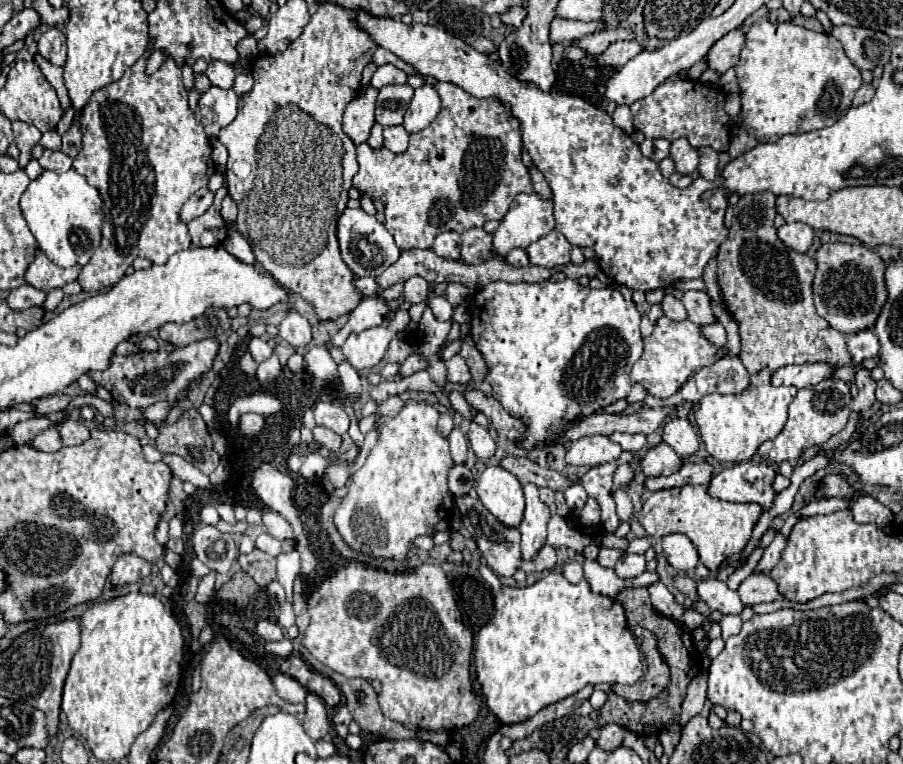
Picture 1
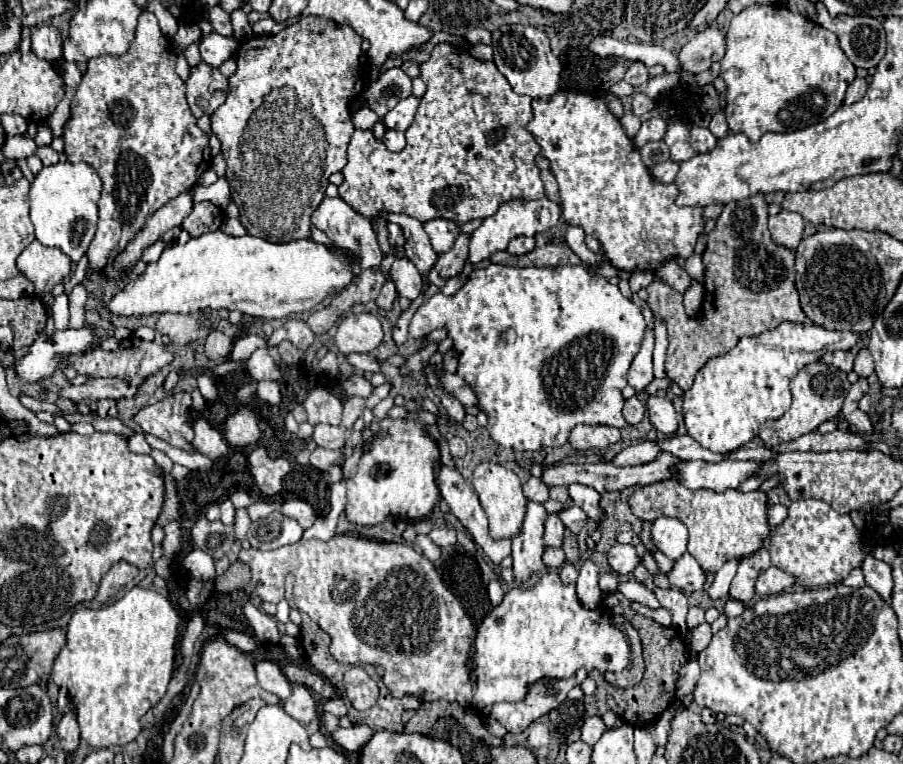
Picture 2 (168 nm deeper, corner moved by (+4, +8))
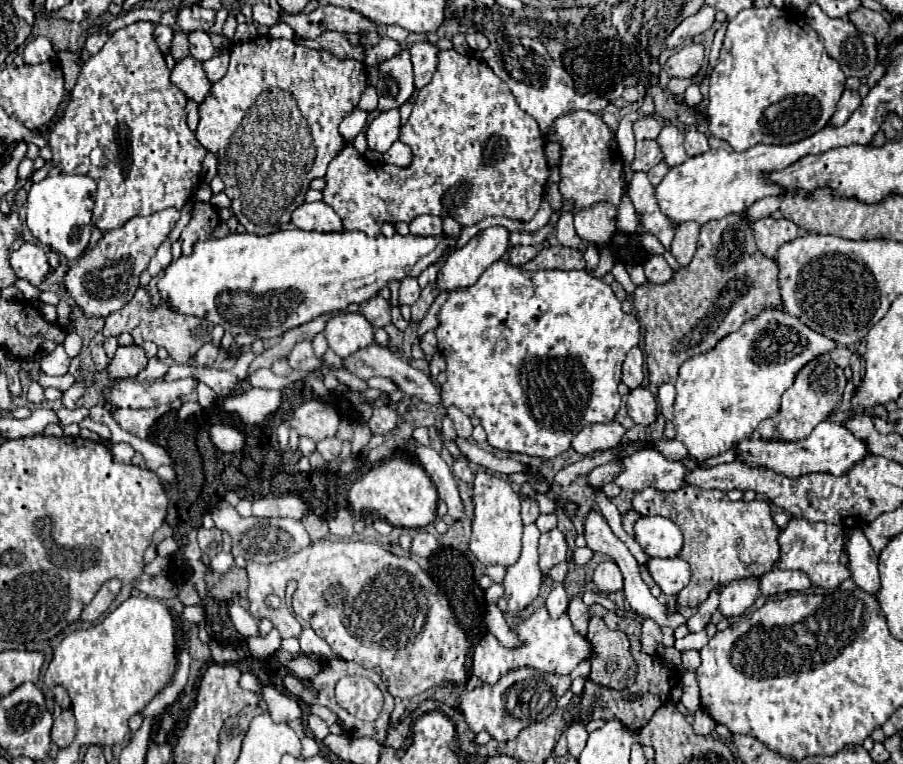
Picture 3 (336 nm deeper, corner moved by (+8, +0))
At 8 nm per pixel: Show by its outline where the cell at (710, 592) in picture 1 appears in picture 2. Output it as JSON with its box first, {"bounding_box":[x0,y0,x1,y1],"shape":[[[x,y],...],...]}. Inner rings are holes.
{"bounding_box":[669,554,707,594],"shape":[[[683,554],[675,562],[673,570],[669,572],[669,582],[673,586],[677,586],[679,590],[683,590],[685,594],[703,590],[705,578],[707,578],[707,574],[703,572],[703,568],[699,566],[699,562],[691,554]]]}

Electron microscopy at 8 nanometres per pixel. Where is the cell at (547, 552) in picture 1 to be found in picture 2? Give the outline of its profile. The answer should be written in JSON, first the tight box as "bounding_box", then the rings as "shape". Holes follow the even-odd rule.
{"bounding_box":[543,546,565,570],"shape":[[[547,546],[545,554],[543,554],[543,564],[547,568],[553,568],[553,570],[561,568],[565,564],[565,552],[563,552],[563,548],[551,548],[551,546]]]}

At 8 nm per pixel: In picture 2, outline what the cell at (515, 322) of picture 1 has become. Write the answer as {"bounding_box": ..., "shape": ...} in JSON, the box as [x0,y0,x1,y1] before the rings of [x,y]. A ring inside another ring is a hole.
{"bounding_box":[409,264,645,450],"shape":[[[489,264],[487,268],[473,270],[469,274],[469,280],[455,296],[445,296],[437,292],[431,296],[423,306],[413,314],[409,324],[409,334],[413,338],[423,338],[427,332],[435,328],[447,328],[449,338],[453,338],[453,350],[459,356],[459,368],[457,374],[473,388],[473,392],[479,398],[479,408],[487,414],[487,430],[491,438],[511,450],[541,450],[547,446],[563,446],[569,438],[569,432],[577,424],[603,424],[623,430],[627,426],[621,408],[623,408],[623,396],[621,390],[627,386],[627,370],[631,366],[631,360],[641,348],[643,332],[645,332],[645,320],[637,304],[633,304],[629,298],[625,298],[617,286],[609,284],[603,276],[591,276],[585,266],[555,266],[555,268],[513,268],[513,266],[501,266],[501,264]]]}

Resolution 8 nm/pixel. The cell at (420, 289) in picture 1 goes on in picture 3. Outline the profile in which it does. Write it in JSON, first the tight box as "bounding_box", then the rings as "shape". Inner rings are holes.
{"bounding_box":[399,278,421,306],"shape":[[[405,278],[401,282],[401,290],[399,290],[399,304],[409,304],[411,306],[411,304],[417,302],[419,294],[421,294],[421,288],[419,288],[417,280],[415,278]]]}

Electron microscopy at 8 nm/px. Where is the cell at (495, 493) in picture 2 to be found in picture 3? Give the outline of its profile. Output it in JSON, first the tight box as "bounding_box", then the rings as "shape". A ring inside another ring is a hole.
{"bounding_box":[469,470,523,566],"shape":[[[479,470],[475,472],[475,486],[473,486],[473,504],[475,504],[475,518],[473,518],[473,534],[469,540],[471,552],[477,556],[477,560],[483,566],[511,566],[519,558],[521,552],[521,532],[523,532],[523,522],[521,522],[521,500],[517,492],[511,488],[507,478]]]}

